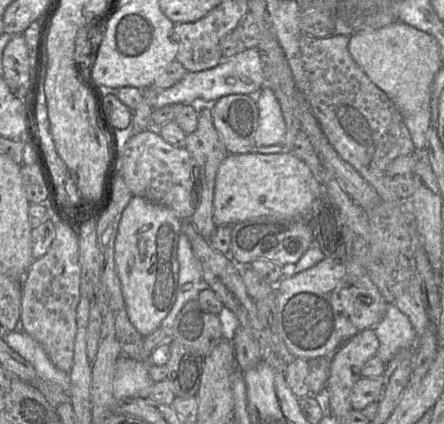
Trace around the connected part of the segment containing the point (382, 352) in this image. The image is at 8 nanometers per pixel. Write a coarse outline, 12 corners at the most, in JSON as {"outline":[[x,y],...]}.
{"outline":[[392,303],[374,330],[376,356],[385,363],[416,345],[409,317]]}

